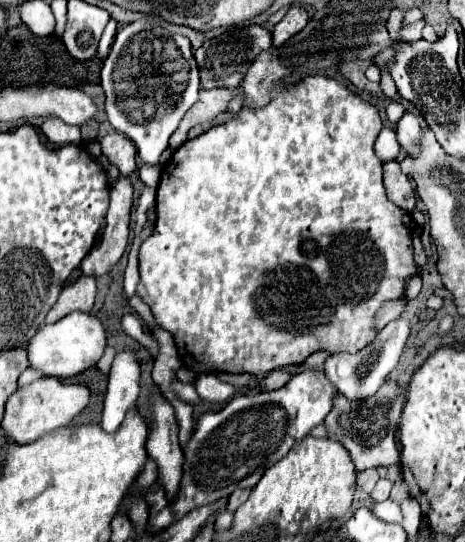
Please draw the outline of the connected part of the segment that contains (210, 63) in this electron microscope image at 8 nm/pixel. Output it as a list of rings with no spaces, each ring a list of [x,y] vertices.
[[[246,26],[246,28],[236,28],[230,32],[224,32],[208,42],[204,42],[196,52],[196,64],[200,70],[200,84],[202,88],[228,88],[236,90],[240,82],[244,80],[244,74],[248,72],[250,64],[260,52],[266,52],[272,48],[272,34],[264,26]]]

